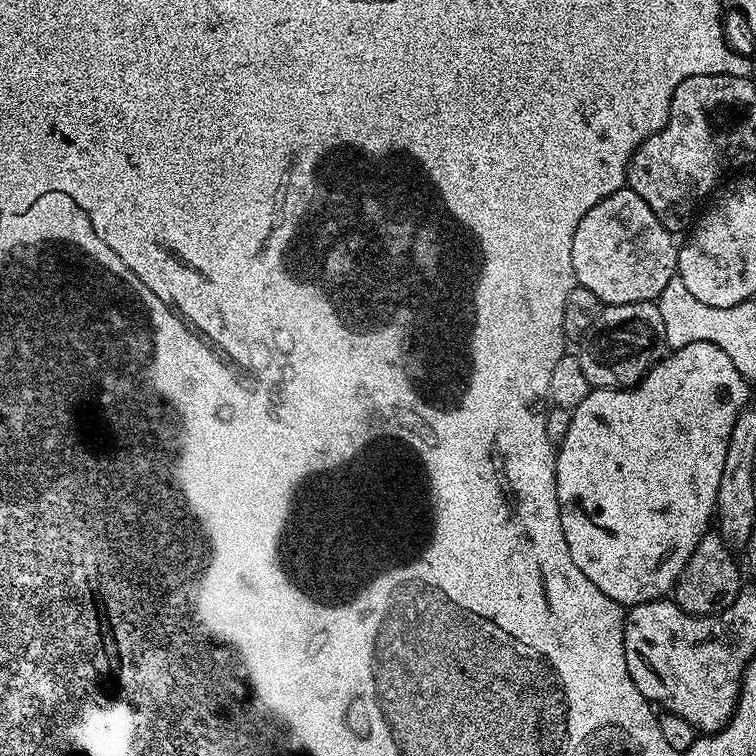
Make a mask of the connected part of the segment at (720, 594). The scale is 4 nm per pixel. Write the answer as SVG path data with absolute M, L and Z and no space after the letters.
M710 530L698 542L694 554L690 554L690 558L686 562L682 574L676 579L676 586L674 589L675 604L684 612L689 612L692 616L714 616L723 614L723 612L738 598L738 594L742 590L742 583L740 584L740 572L742 576L742 568L738 563L737 557L735 560L732 556L735 555L733 549L729 548L728 543L726 543L715 531Z

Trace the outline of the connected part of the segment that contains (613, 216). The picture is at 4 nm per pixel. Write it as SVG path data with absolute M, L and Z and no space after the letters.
M625 186L598 200L585 217L577 220L570 262L576 284L593 291L601 305L626 305L630 302L657 301L667 283L677 277L678 256L679 243L673 233L662 226L654 210L632 188Z

